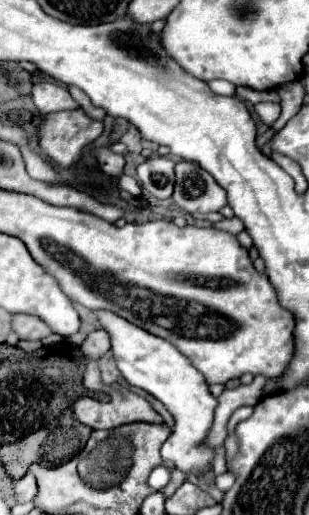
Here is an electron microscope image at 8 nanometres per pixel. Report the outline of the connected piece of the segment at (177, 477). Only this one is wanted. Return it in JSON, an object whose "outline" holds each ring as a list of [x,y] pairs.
{"outline":[[[174,468],[174,470],[172,470],[172,476],[170,476],[170,482],[168,482],[160,492],[162,492],[166,498],[170,498],[170,496],[184,484],[184,480],[186,480],[186,474],[182,474],[180,470]]]}

